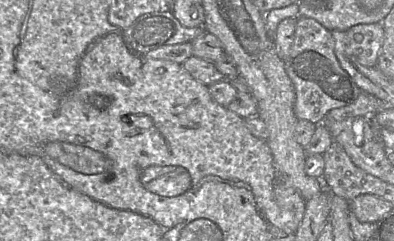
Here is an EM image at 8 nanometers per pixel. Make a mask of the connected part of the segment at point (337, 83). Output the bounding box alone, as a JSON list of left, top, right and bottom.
[284,18,362,124]

